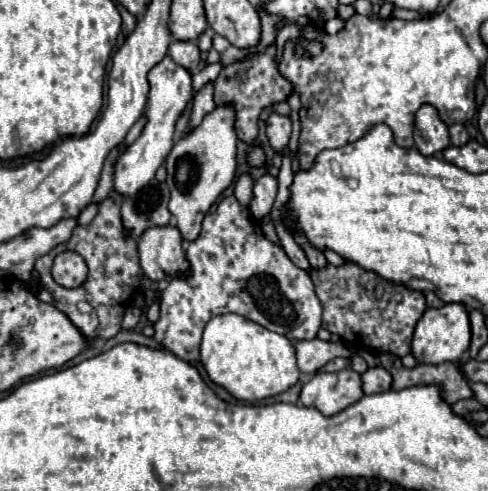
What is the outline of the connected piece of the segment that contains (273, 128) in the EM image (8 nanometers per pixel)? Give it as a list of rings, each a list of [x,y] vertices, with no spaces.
[[[272,113],[270,119],[268,119],[268,127],[266,127],[266,135],[268,135],[268,141],[270,145],[274,147],[276,151],[276,165],[280,167],[280,155],[282,155],[282,149],[288,145],[288,139],[290,139],[290,133],[292,133],[292,123],[288,117],[284,115],[278,115],[278,113]]]

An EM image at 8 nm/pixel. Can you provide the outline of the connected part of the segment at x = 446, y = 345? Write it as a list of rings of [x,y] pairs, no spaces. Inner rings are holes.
[[[450,303],[440,309],[426,309],[420,317],[414,339],[412,339],[412,355],[418,363],[460,363],[462,355],[468,351],[470,341],[470,325],[468,325],[468,311],[460,303]]]

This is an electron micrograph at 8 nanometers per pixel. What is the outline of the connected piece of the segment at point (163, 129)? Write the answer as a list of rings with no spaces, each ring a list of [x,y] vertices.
[[[168,55],[150,69],[148,73],[150,93],[146,103],[146,125],[140,133],[140,137],[118,157],[116,161],[116,173],[114,173],[114,189],[122,195],[132,195],[140,191],[148,181],[154,179],[156,169],[166,161],[166,155],[172,149],[172,135],[174,125],[184,111],[188,99],[192,97],[192,77],[186,69],[180,69]]]

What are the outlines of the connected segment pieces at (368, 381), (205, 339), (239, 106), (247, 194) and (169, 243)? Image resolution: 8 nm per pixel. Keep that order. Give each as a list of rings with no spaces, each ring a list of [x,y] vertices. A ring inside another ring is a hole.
[[[374,367],[374,369],[368,369],[364,371],[362,375],[362,391],[366,395],[372,395],[372,393],[384,393],[390,389],[392,385],[392,377],[386,369],[382,367]]]
[[[234,313],[212,317],[206,323],[200,343],[200,361],[212,383],[224,387],[234,399],[246,403],[284,393],[296,385],[300,377],[300,371],[296,369],[296,353],[288,337],[272,333]]]
[[[270,45],[264,53],[256,53],[246,59],[238,59],[232,65],[224,65],[218,79],[214,81],[214,101],[236,105],[236,133],[242,141],[252,143],[258,135],[258,117],[266,107],[286,101],[292,93],[292,83],[278,71],[276,45]]]
[[[244,173],[244,175],[240,175],[236,179],[236,183],[234,183],[234,197],[240,201],[240,205],[248,207],[248,203],[252,201],[252,187],[254,187],[254,179],[248,173]]]
[[[152,227],[138,239],[140,267],[152,281],[190,275],[190,263],[182,249],[182,235],[176,227]]]

